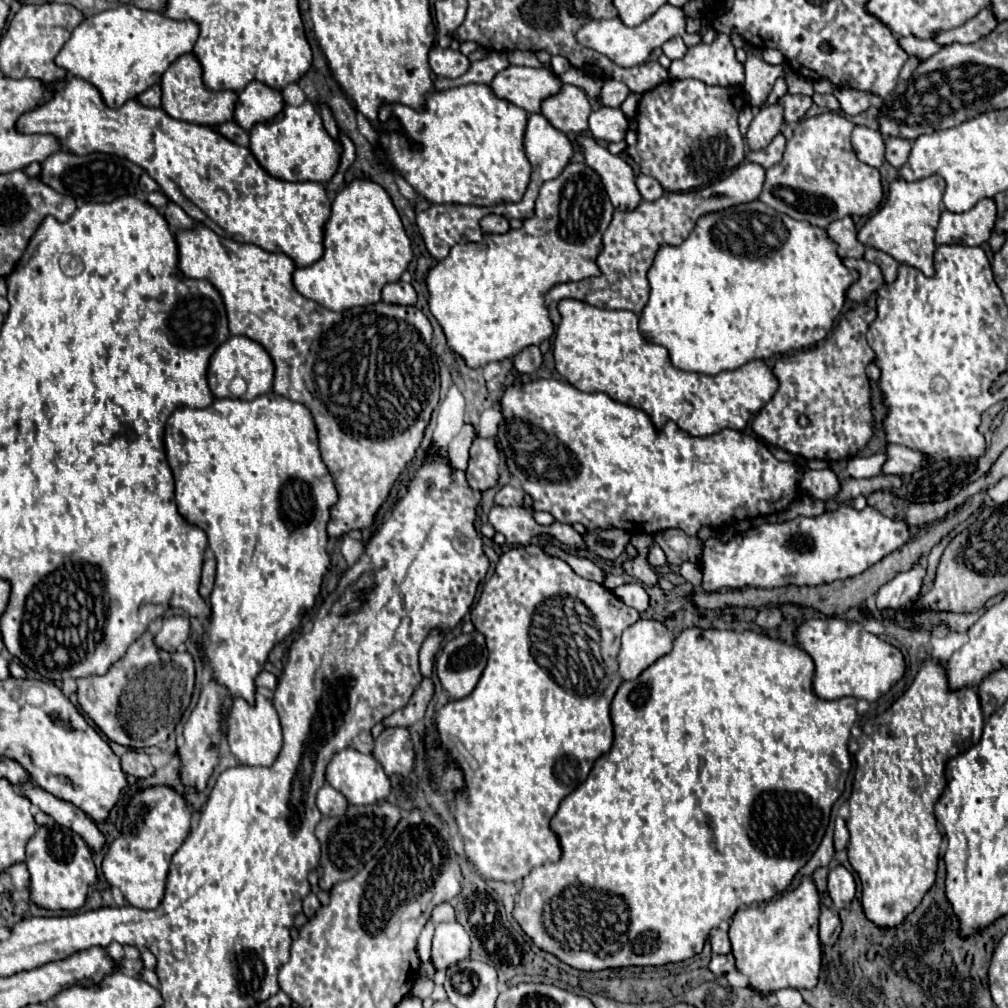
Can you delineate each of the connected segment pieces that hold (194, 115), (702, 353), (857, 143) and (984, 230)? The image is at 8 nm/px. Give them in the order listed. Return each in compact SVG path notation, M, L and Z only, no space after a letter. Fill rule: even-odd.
M194 54L178 56L170 64L170 68L162 74L160 86L162 86L162 110L176 120L186 120L186 122L210 126L210 128L232 120L232 108L236 104L236 94L230 90L220 90L220 92L206 90L202 84L202 68Z
M752 200L752 202L746 202L746 204L732 206L724 212L708 212L708 214L700 216L694 230L690 232L690 236L680 246L662 244L658 248L654 264L648 272L648 280L650 280L650 300L640 314L640 332L642 332L644 340L650 342L650 344L664 346L670 352L670 360L676 368L714 376L722 370L736 370L736 368L744 366L746 362L750 362L754 358L766 360L774 354L786 354L790 350L808 348L808 346L820 342L834 327L840 310L842 310L844 298L846 298L848 284L852 284L852 280L856 280L856 272L848 270L842 264L842 260L836 256L836 244L832 244L832 240L828 240L828 236L824 236L822 228L810 226L808 222L794 220L786 214L780 214L780 212L768 208L760 200Z
M854 126L852 146L854 146L856 156L862 162L866 162L874 168L882 166L882 162L884 162L884 140L882 140L882 134L878 130L872 130L866 126Z
M992 198L980 200L972 210L954 214L944 210L936 228L936 244L980 246L990 240L992 224L996 222L996 204Z

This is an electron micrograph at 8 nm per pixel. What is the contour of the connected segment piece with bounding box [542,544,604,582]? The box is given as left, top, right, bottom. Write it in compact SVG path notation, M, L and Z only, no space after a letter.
M552 544L542 546L542 550L544 550L546 554L550 554L550 556L556 556L556 558L566 560L576 574L580 574L580 576L584 576L584 578L588 578L588 580L602 582L602 578L604 578L604 572L602 572L596 564L592 564L588 558L584 558L584 556L566 552L566 550L562 550L562 548L558 548L558 546L552 546Z

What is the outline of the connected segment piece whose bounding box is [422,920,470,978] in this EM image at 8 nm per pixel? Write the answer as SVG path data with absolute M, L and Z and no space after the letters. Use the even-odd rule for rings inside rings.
M440 922L432 940L432 964L424 962L426 976L434 976L434 968L446 970L456 960L464 960L470 954L470 936L460 922Z

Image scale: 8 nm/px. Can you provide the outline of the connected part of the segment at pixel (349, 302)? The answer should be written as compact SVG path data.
M354 180L352 184L344 186L332 200L332 216L324 230L324 256L306 268L298 268L294 272L294 288L304 296L320 306L346 312L356 306L370 306L380 302L382 286L388 282L398 282L402 272L408 268L412 260L412 244L404 232L402 220L382 186L370 180Z

